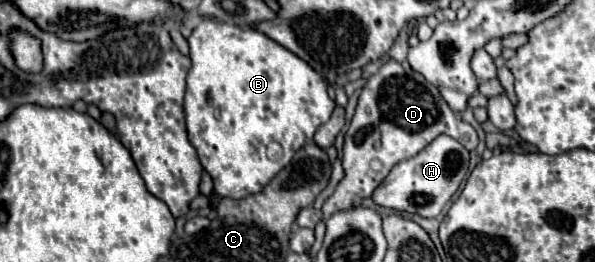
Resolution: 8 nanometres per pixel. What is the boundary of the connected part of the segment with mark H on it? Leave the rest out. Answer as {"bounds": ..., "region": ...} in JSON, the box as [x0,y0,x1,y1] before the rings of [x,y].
{"bounds":[372,135,470,217],"region":[[[440,135],[418,155],[398,163],[374,191],[372,199],[374,203],[386,205],[390,209],[418,213],[422,217],[436,217],[440,215],[444,205],[452,199],[452,195],[458,191],[462,179],[468,173],[468,163],[470,163],[468,151],[456,139]]]}

